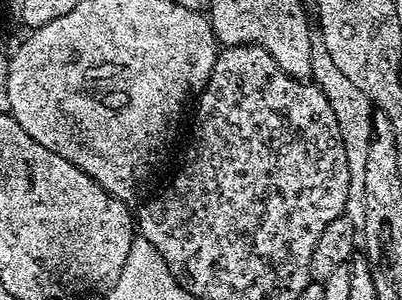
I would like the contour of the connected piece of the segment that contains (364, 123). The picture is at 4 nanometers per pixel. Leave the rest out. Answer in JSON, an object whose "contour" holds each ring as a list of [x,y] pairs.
{"contour":[[[314,41],[310,44],[312,53],[312,69],[310,70],[313,82],[322,88],[322,92],[328,97],[332,105],[332,113],[336,113],[336,125],[340,125],[340,137],[344,141],[344,153],[348,157],[348,173],[350,174],[350,188],[348,189],[348,201],[346,202],[345,215],[352,221],[355,232],[361,233],[366,222],[364,221],[364,165],[368,165],[368,145],[370,138],[374,136],[374,113],[370,98],[336,66],[332,61],[332,53],[328,53],[326,44]]]}

